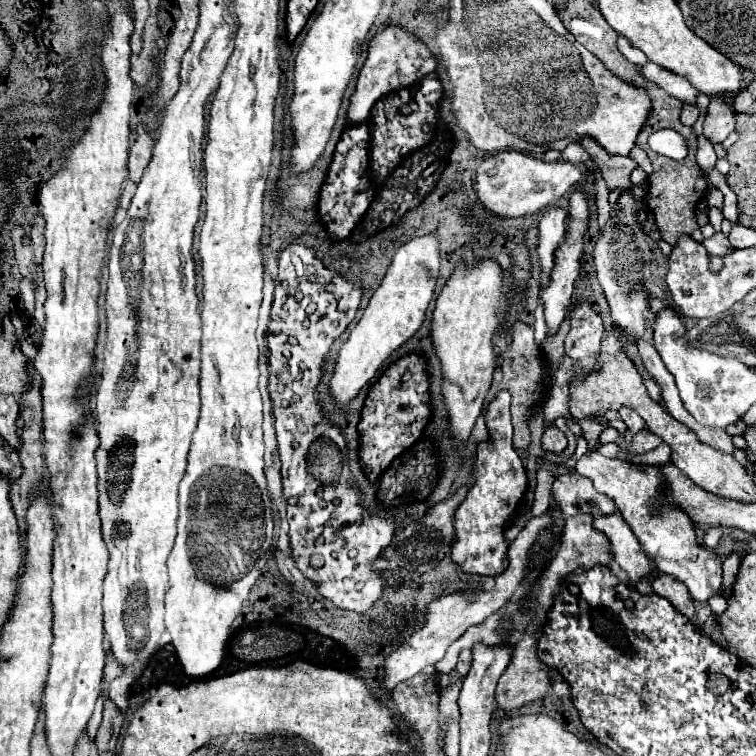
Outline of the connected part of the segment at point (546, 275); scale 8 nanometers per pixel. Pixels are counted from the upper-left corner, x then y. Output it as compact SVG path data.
M562 207L548 209L538 223L538 247L540 257L540 289L550 283L550 273L556 263L556 251L566 241L566 211Z

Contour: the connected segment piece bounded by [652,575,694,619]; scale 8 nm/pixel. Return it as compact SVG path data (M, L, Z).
M660 575L658 579L652 581L652 587L654 587L654 593L668 599L674 605L674 609L678 609L684 617L690 619L694 615L694 601L692 601L688 589L674 577Z

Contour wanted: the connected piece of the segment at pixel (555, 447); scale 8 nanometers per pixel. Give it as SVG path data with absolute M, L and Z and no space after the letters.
M556 427L552 429L546 429L544 431L544 437L542 437L542 447L546 451L552 451L552 453L562 453L564 447L566 447L566 435L562 431L558 431Z

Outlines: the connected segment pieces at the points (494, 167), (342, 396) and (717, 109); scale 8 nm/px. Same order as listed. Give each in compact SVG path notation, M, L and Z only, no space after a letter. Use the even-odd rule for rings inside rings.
M500 151L488 157L476 171L476 191L480 201L494 213L502 217L528 217L540 213L542 209L560 203L560 199L576 189L582 177L582 169L574 163L562 161L540 161L528 153L520 151Z
M434 235L416 237L396 251L380 287L374 291L368 307L364 309L362 319L354 325L348 341L342 343L338 351L334 373L328 385L336 407L344 409L352 399L356 399L360 389L374 379L380 365L392 355L392 351L404 345L420 329L434 293L438 265L440 245Z
M712 97L702 133L710 143L722 143L734 131L734 111L724 97Z

